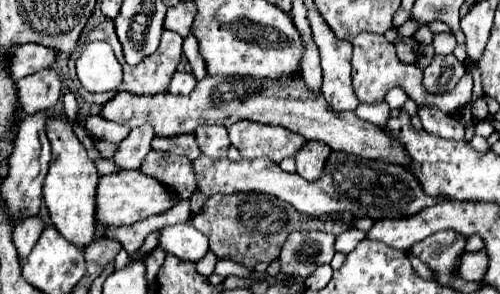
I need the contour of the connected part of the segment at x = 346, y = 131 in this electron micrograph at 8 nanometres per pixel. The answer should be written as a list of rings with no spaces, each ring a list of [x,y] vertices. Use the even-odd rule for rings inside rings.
[[[284,75],[272,81],[254,79],[254,77],[204,77],[198,81],[196,89],[190,95],[132,95],[132,93],[118,93],[112,101],[102,107],[102,117],[108,121],[116,121],[128,127],[152,125],[156,135],[180,135],[180,133],[194,133],[200,125],[222,125],[230,127],[236,121],[248,119],[254,123],[266,123],[284,127],[292,133],[298,133],[306,139],[324,141],[334,151],[352,153],[364,159],[382,159],[388,163],[398,163],[408,167],[408,157],[392,141],[384,131],[372,123],[360,121],[354,111],[334,111],[322,93],[314,93],[306,87],[302,75]]]

